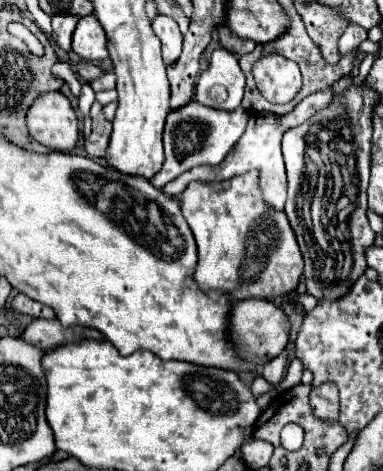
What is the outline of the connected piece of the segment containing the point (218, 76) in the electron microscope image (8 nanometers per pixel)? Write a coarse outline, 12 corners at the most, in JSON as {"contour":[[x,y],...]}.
{"contour":[[225,48],[211,54],[195,100],[215,110],[241,104],[245,76]]}

